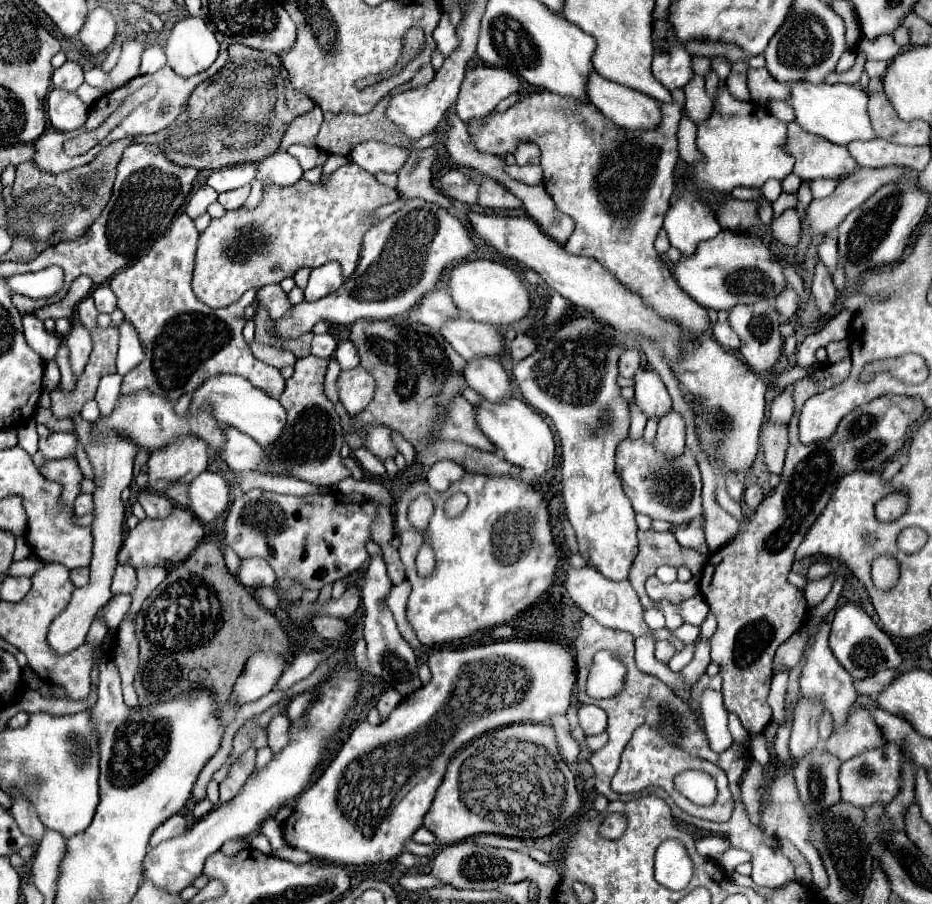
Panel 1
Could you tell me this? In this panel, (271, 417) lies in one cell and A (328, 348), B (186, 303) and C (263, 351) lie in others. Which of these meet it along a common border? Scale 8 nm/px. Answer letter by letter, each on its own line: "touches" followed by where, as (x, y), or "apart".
A: apart
B: touches (241, 377)
C: apart

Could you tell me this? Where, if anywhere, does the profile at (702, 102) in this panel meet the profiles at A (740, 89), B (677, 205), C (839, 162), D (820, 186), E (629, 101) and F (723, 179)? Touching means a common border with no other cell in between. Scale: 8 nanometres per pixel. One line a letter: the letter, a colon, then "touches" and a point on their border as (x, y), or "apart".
A: apart
B: apart
C: apart
D: apart
E: apart
F: touches (704, 119)

